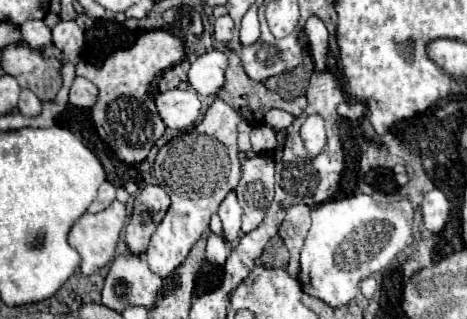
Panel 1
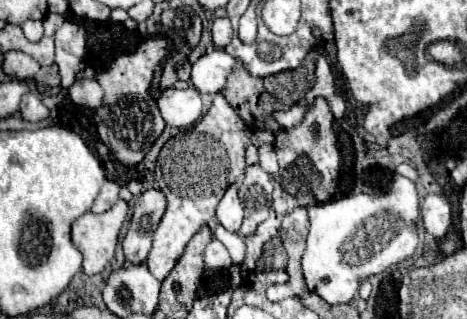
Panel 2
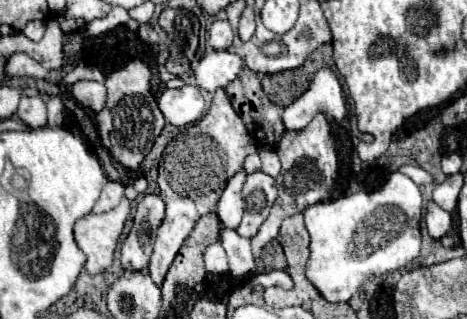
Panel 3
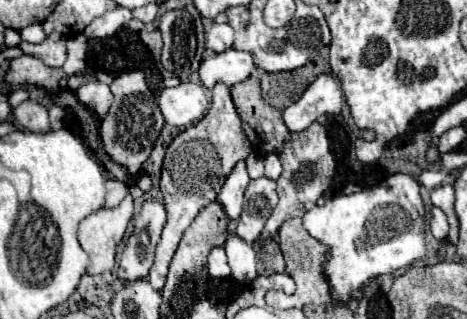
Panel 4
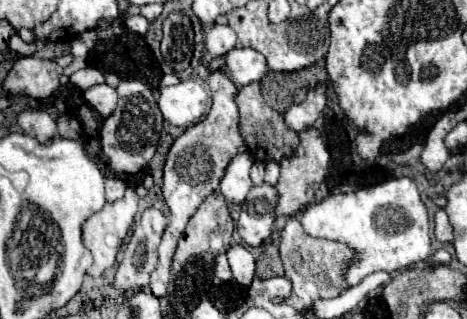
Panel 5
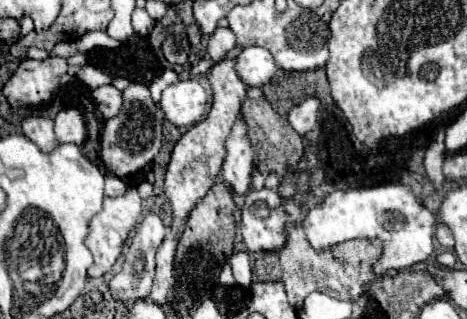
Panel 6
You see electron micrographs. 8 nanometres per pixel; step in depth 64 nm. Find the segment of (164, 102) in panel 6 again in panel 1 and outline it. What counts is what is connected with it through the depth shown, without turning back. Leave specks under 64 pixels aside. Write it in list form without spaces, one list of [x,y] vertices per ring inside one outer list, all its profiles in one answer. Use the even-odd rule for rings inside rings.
[[[168,90],[156,96],[156,108],[166,128],[188,130],[200,120],[200,100],[194,90]]]

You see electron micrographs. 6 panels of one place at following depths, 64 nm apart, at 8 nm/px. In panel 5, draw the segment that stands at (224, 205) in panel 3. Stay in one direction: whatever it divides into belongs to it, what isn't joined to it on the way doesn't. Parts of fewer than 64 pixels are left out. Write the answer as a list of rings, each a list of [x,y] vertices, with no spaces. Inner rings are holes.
[[[240,154],[226,168],[226,174],[220,182],[220,192],[226,198],[230,208],[236,206],[236,204],[242,204],[248,190],[250,190],[250,186],[252,186],[250,166],[252,166],[250,154]]]

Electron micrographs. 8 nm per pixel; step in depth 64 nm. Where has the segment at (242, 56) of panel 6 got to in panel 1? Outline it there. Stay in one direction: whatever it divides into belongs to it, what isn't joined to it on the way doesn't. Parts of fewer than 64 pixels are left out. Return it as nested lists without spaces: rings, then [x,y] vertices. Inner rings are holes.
[[[210,50],[210,52],[202,54],[192,64],[192,68],[188,72],[188,82],[198,94],[212,96],[224,84],[224,70],[226,70],[226,66],[228,66],[226,54],[218,52],[218,50]]]

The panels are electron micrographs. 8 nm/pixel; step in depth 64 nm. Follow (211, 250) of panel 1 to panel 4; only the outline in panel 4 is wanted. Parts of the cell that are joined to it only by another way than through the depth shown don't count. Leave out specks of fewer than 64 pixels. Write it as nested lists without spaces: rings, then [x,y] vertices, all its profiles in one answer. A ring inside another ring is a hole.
[[[212,248],[208,254],[208,272],[212,278],[226,278],[230,276],[230,266],[226,262],[224,248]]]

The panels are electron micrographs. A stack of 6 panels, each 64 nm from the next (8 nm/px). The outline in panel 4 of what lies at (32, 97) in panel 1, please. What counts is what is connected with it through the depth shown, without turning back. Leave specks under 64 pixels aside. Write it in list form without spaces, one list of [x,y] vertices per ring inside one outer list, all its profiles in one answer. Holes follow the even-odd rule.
[[[24,100],[22,104],[18,104],[14,108],[14,116],[24,128],[28,128],[32,132],[48,132],[50,130],[46,108],[34,100]]]

